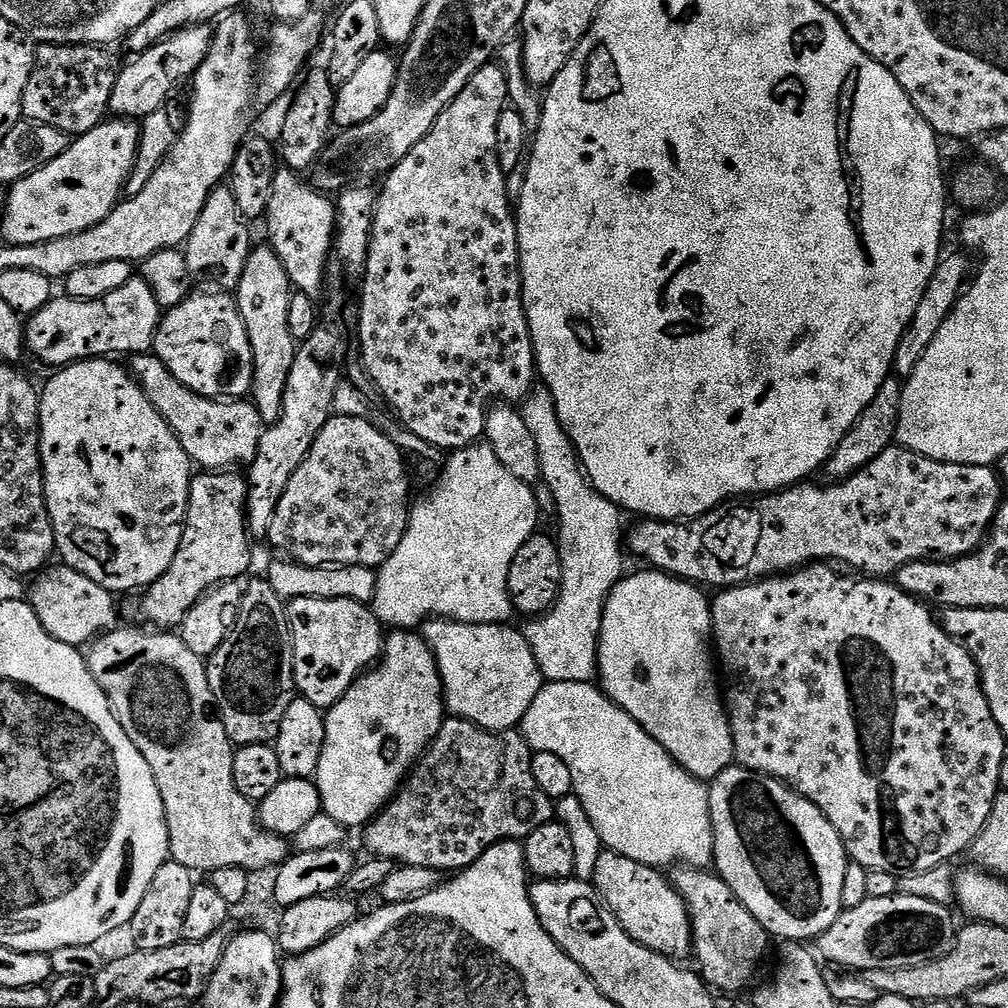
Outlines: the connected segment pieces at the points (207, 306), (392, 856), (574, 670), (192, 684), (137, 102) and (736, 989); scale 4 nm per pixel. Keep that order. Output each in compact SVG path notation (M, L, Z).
M196 290L192 295L178 306L167 309L160 317L160 329L156 331L156 342L154 345L154 355L159 358L168 369L171 370L172 376L178 378L178 382L182 382L182 386L186 386L190 390L194 390L200 396L208 396L212 400L221 398L244 398L251 393L252 379L254 378L254 362L252 361L252 347L250 346L250 338L246 334L246 326L240 317L240 311L236 308L235 299L231 295L225 294L219 290Z
M445 719L428 751L420 757L416 767L412 769L402 787L384 805L380 815L363 829L364 844L368 847L367 855L378 860L391 860L393 865L396 866L422 866L423 868L433 868L435 872L441 874L455 874L470 867L478 858L482 858L482 854L486 854L486 850L490 846L500 844L503 840L515 840L517 842L527 840L530 834L534 834L534 830L538 830L538 826L546 826L546 822L554 819L554 802L546 794L542 794L538 781L534 778L532 753L532 748L519 731L487 732L485 728L471 724L469 720Z
M543 386L533 387L520 408L522 418L534 434L534 443L538 445L538 462L542 482L550 486L550 494L554 494L556 503L555 519L560 520L560 561L562 562L562 582L560 597L554 602L549 612L527 621L528 628L523 629L530 650L534 650L534 662L538 662L538 670L548 682L592 682L598 676L598 661L600 658L600 631L602 630L602 614L608 601L608 595L614 586L625 575L622 547L622 532L620 536L620 516L622 510L614 502L610 502L598 490L593 488L584 469L580 466L580 456L570 442L562 422L558 418L558 410L554 406L554 398Z
M117 627L107 634L101 635L91 645L91 648L93 647L92 653L89 651L86 659L90 674L96 679L98 686L102 686L102 690L110 702L112 713L116 715L118 722L122 722L122 730L126 730L126 734L130 734L130 742L134 742L134 746L138 746L142 758L146 758L146 766L150 766L150 770L154 774L154 782L158 786L158 794L162 798L162 806L164 807L164 817L168 827L168 851L171 859L177 860L194 874L200 874L200 872L211 874L214 870L222 870L222 866L238 866L239 868L245 868L248 872L252 872L262 871L264 867L283 864L290 855L290 849L288 849L289 841L285 837L275 836L274 833L264 829L258 819L257 805L251 800L242 798L242 794L238 794L238 786L234 786L234 770L232 769L234 745L229 740L226 734L226 726L220 721L219 715L214 714L214 701L205 661L198 654L194 654L194 650L190 650L190 646L186 646L186 642L182 642L179 635L173 634L171 631L144 631L148 632L139 632L136 628Z
M197 26L195 28L184 28L181 32L175 32L173 36L168 36L165 40L155 44L150 50L139 53L135 57L133 64L128 64L119 69L114 86L114 94L110 98L110 112L116 118L143 118L154 114L154 110L165 107L172 96L172 91L179 84L187 85L195 76L196 71L202 66L204 59L208 57L208 52L212 48L213 29L208 26Z
M680 866L671 873L670 879L692 920L694 957L700 963L698 972L704 983L720 994L743 993L740 991L755 978L768 952L768 931L738 902L734 890L715 871Z

